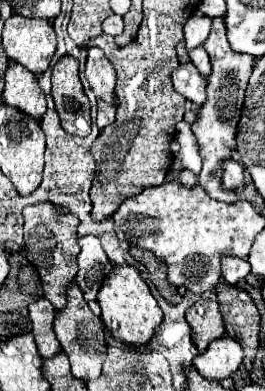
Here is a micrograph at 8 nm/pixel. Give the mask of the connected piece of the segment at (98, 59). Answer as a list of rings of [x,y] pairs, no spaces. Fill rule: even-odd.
[[[89,47],[87,51],[85,77],[97,99],[111,105],[115,103],[115,69],[99,47]]]

